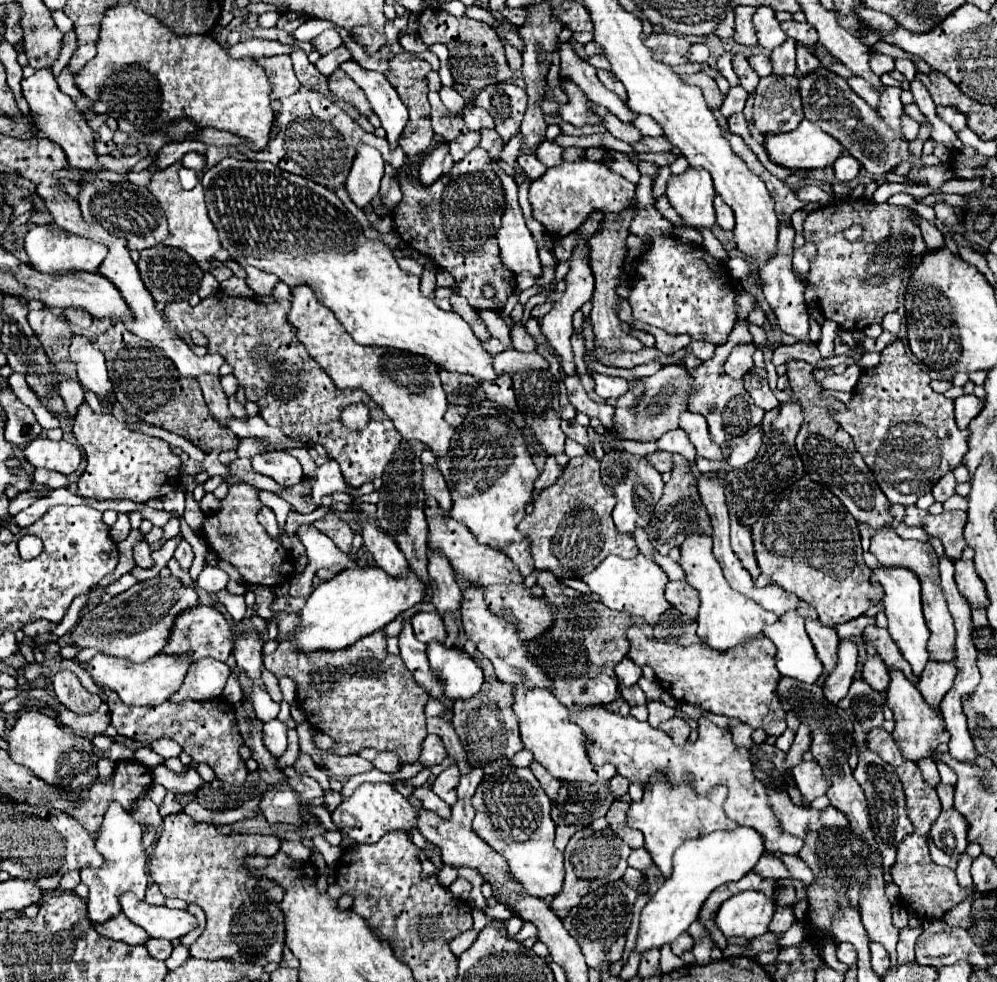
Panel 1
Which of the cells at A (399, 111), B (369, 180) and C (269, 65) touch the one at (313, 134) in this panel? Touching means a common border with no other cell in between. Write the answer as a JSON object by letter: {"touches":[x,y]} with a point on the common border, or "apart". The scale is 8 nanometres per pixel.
{"A":{"touches":[388,144]},"B":{"touches":[355,154]},"C":{"touches":[291,94]}}

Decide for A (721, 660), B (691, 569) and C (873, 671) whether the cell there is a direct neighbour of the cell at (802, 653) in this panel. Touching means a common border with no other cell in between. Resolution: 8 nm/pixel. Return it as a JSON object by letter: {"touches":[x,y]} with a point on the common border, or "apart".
{"A":{"touches":[775,654]},"B":{"touches":[769,624]},"C":"apart"}

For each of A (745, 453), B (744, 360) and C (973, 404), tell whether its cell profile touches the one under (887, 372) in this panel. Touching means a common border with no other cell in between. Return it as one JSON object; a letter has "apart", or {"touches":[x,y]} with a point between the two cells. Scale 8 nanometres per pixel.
{"A":"apart","B":"apart","C":{"touches":[955,418]}}

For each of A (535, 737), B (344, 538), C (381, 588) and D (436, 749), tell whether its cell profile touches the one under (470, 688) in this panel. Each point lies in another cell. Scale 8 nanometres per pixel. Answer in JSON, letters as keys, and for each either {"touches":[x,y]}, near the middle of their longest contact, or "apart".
{"A":"apart","B":"apart","C":"apart","D":"apart"}

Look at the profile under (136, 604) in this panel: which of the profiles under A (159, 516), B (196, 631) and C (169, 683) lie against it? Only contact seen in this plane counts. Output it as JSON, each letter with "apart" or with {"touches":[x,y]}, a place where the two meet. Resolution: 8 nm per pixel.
{"A":"apart","B":{"touches":[174,624]},"C":{"touches":[130,659]}}

